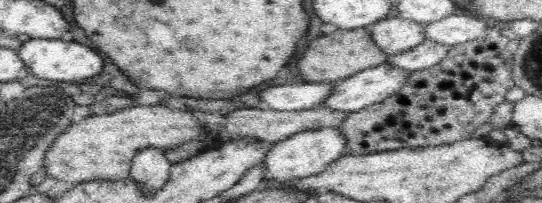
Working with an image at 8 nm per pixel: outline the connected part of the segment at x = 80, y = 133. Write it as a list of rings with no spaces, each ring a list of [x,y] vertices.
[[[128,107],[111,114],[90,114],[80,120],[72,122],[62,133],[59,133],[48,148],[43,161],[43,170],[48,177],[56,181],[80,183],[82,180],[104,179],[117,180],[128,177],[134,154],[146,146],[158,147],[166,151],[169,147],[180,145],[200,132],[198,121],[194,121],[186,111],[176,111],[170,107]]]

